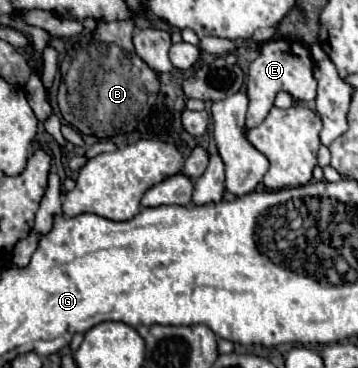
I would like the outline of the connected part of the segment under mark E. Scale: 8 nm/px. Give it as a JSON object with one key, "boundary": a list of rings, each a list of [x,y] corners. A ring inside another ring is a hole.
{"boundary":[[[269,40],[261,44],[259,56],[249,66],[249,78],[247,78],[247,98],[249,98],[249,110],[247,110],[247,128],[259,126],[267,112],[273,108],[273,100],[277,92],[287,92],[295,100],[315,100],[317,82],[313,78],[313,60],[309,48],[289,42],[289,40]],[[291,48],[301,48],[301,56],[293,54]]]}

